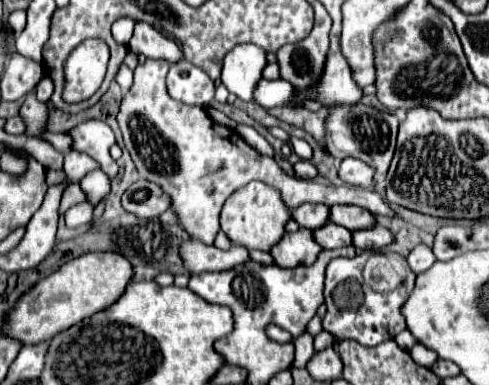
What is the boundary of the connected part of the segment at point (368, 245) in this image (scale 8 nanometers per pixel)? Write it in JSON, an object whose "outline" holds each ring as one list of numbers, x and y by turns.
{"outline":[[373,225,369,229,363,229,363,231,355,231,353,233,353,245,357,249,371,249,371,251,379,251,387,245,391,245,395,241,395,235,381,227,381,225]]}

